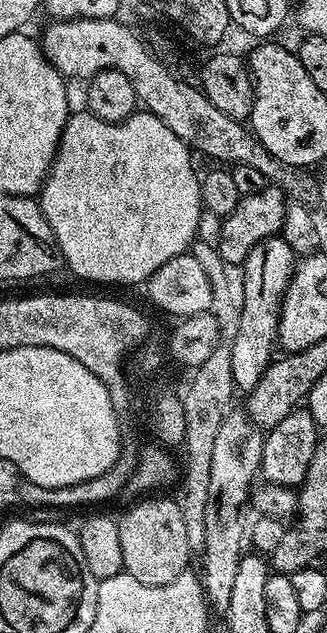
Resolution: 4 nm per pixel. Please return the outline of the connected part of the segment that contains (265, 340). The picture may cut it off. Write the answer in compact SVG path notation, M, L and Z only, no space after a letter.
M282 237L262 240L246 256L242 273L244 273L244 306L241 308L241 323L233 344L233 380L235 389L240 392L252 390L258 384L262 372L274 361L274 353L278 346L280 333L280 305L284 303L284 293L288 281L292 279L294 269L293 250Z

